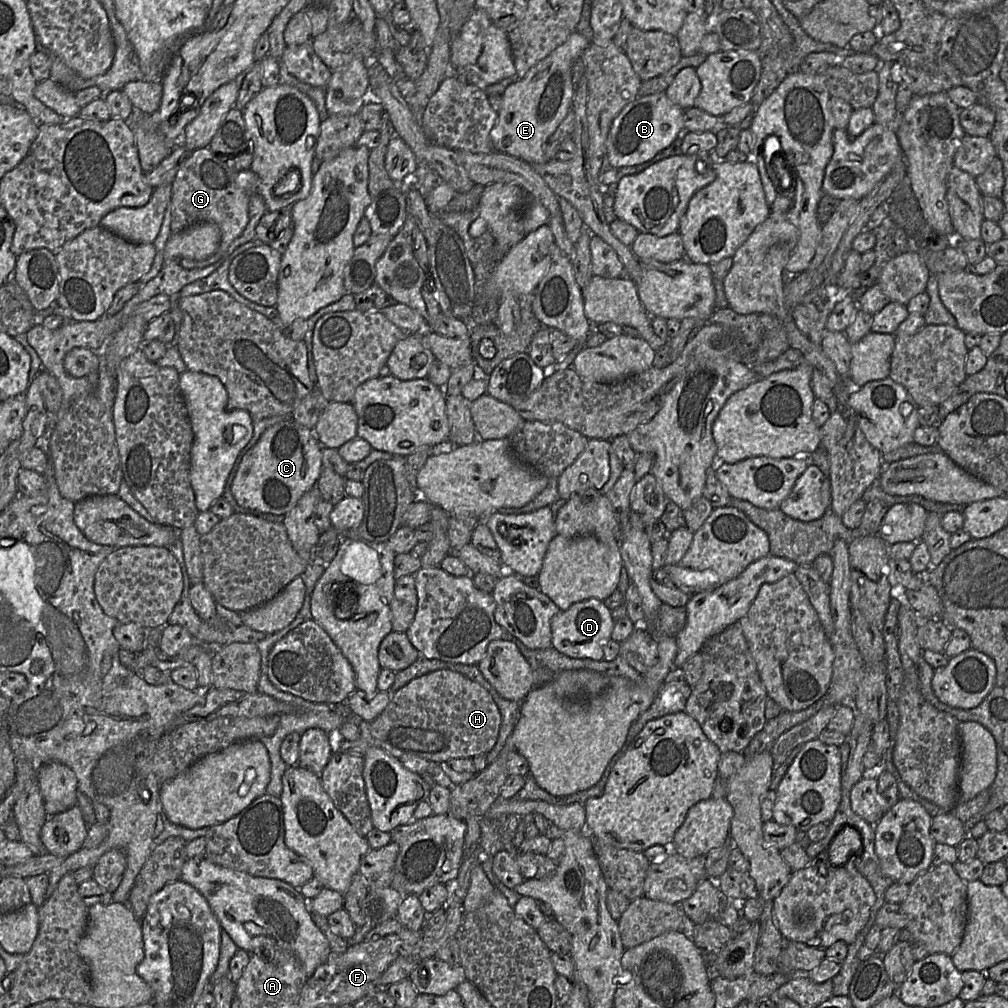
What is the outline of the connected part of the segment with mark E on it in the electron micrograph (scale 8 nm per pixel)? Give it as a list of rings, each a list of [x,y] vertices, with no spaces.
[[[573,32],[562,45],[531,67],[523,78],[504,90],[502,106],[490,131],[494,151],[506,153],[529,164],[549,160],[544,153],[544,144],[571,108],[572,66],[589,44],[584,36]]]

